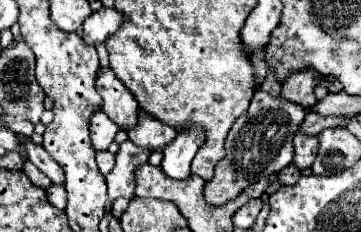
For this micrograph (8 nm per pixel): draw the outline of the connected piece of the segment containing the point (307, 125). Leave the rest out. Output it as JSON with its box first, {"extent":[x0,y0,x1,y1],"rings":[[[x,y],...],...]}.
{"extent":[299,111,345,135],"rings":[[[309,111],[299,127],[299,131],[305,135],[317,135],[321,129],[327,129],[327,127],[345,127],[345,117],[321,117],[319,113],[313,113]]]}

